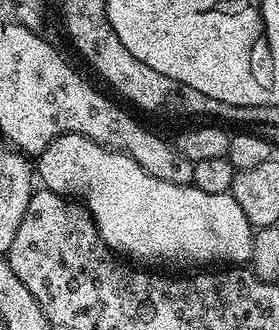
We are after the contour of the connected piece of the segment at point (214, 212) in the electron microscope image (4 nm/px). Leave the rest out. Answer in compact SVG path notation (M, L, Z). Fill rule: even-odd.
M78 133L59 135L53 140L36 158L35 173L44 188L53 193L58 193L61 197L68 197L84 205L89 214L93 216L93 222L101 236L101 242L113 250L114 254L120 255L122 258L130 259L129 257L134 257L137 261L162 261L165 265L193 265L189 267L209 267L212 266L209 265L212 261L221 261L217 263L245 263L252 258L255 226L249 222L247 215L243 215L243 207L239 207L239 203L235 203L232 192L207 195L207 191L199 191L194 185L172 185L163 179L155 179L155 175L143 171L143 167L139 167L139 163L135 163L135 159L131 159L125 153L120 153L118 149L110 149L108 145L95 143Z

